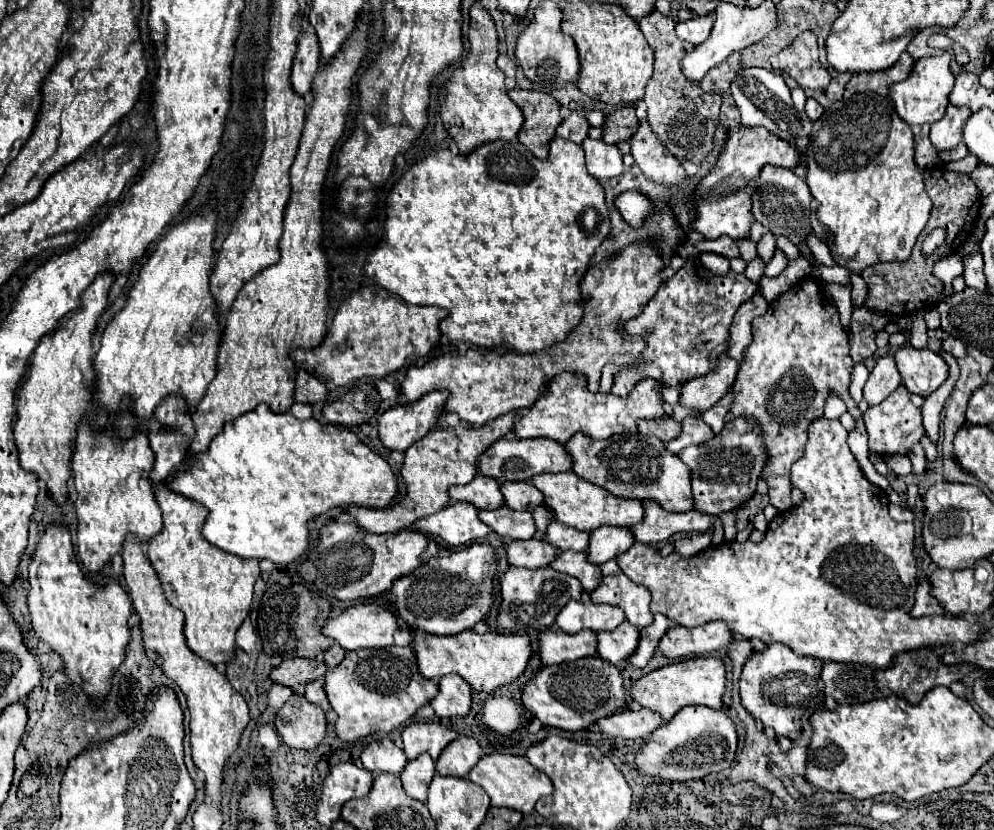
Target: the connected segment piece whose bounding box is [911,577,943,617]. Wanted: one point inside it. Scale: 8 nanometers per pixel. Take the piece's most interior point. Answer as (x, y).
(925, 604)

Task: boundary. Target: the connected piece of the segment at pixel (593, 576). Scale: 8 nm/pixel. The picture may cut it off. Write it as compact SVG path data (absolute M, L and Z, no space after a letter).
M561 551L559 557L551 563L551 567L555 567L557 571L563 571L567 575L573 575L581 581L581 585L585 587L585 591L593 591L599 587L603 573L599 569L599 565L591 563L587 559L585 553L575 553L575 551Z

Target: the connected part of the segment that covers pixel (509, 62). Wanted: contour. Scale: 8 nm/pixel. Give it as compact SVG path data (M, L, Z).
M501 53L501 55L497 57L497 67L507 75L507 79L515 79L517 65L515 65L515 61L513 61L507 53Z

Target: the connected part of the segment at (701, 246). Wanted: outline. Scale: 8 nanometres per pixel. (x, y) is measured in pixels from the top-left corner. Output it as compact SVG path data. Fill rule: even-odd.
M719 237L719 239L705 239L701 243L695 245L699 251L709 251L709 253L717 253L717 255L723 255L727 259L733 259L733 257L739 257L739 247L735 245L733 239L727 239L727 237Z

